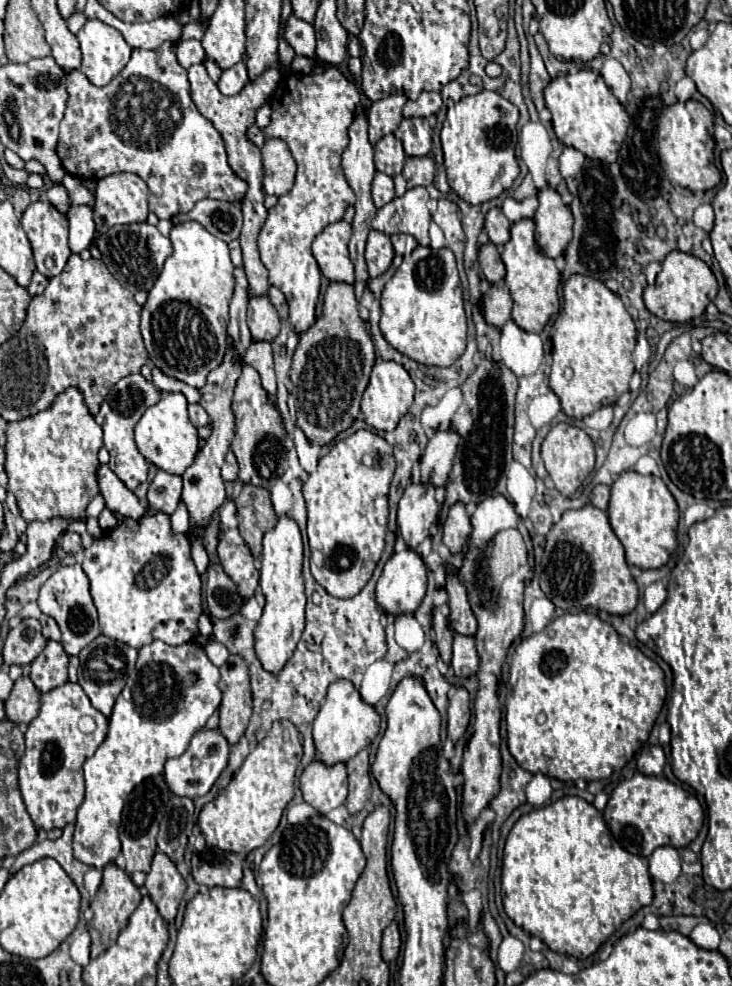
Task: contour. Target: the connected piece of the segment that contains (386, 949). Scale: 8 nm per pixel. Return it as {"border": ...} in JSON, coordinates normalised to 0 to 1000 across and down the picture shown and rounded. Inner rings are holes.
{"border":[[[534,936],[526,944],[523,944],[523,956],[520,956],[520,969],[526,977],[534,977],[548,962],[548,948],[542,942],[542,936]]]}

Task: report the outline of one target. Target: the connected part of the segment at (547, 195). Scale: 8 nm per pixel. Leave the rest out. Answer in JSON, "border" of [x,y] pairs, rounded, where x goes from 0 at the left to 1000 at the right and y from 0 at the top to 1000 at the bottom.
{"border":[[[745,190],[736,194],[736,212],[731,216],[731,228],[734,228],[734,248],[736,253],[753,261],[761,263],[769,259],[775,246],[783,238],[783,218],[777,210],[766,204],[764,196],[753,190]]]}

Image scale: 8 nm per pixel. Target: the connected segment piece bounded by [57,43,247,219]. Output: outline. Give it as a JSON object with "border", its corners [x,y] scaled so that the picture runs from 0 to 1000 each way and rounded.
{"border":[[[223,44],[209,52],[184,50],[171,70],[143,88],[130,88],[108,72],[92,76],[94,104],[83,123],[83,135],[78,155],[94,177],[105,182],[138,182],[154,175],[187,175],[204,188],[204,214],[217,222],[234,222],[239,218],[261,214],[272,202],[329,204],[337,196],[337,186],[316,173],[305,141],[294,129],[269,113],[258,98],[255,72],[239,58],[239,44]]]}

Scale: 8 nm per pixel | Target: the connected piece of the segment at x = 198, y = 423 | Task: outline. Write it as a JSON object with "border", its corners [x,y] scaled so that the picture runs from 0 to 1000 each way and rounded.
{"border":[[[258,411],[258,425],[269,435],[286,429],[286,423],[275,411]]]}

